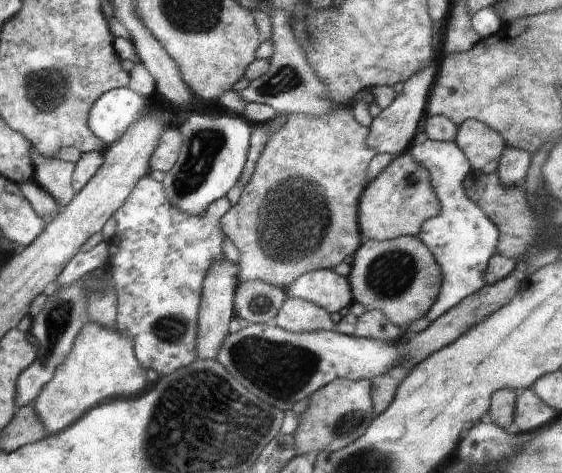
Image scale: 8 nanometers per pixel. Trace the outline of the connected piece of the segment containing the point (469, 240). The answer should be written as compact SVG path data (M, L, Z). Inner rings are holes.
M427 139L424 143L414 144L409 153L419 165L427 169L433 193L437 194L440 201L439 213L429 217L416 235L432 250L433 257L441 268L440 293L437 293L437 300L425 317L432 322L485 287L485 273L492 255L496 253L499 230L465 193L463 181L472 166L460 146L455 142Z

